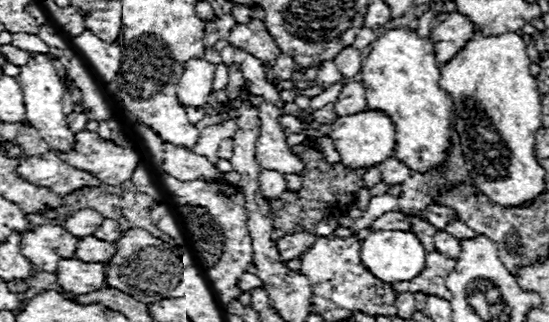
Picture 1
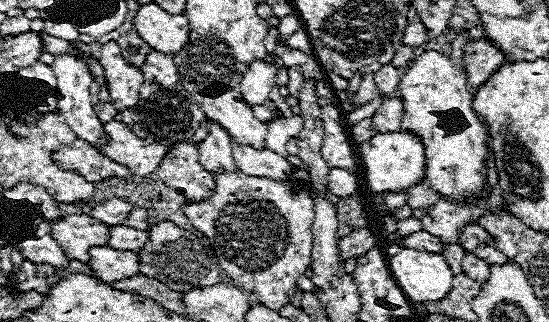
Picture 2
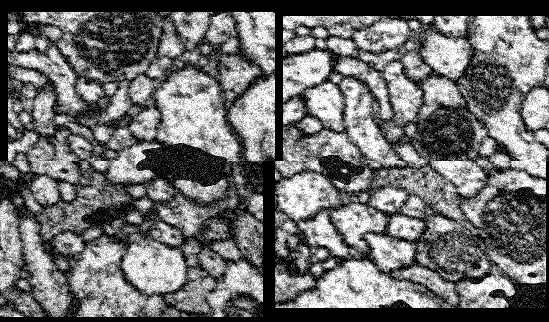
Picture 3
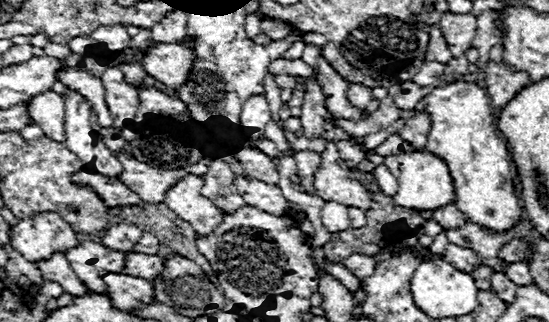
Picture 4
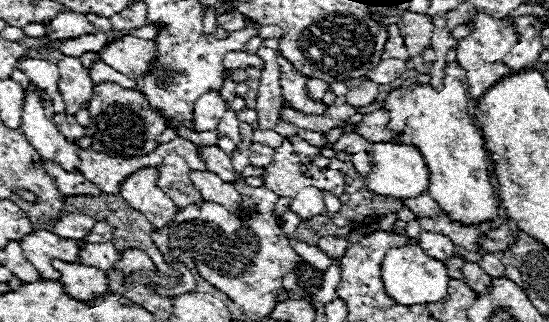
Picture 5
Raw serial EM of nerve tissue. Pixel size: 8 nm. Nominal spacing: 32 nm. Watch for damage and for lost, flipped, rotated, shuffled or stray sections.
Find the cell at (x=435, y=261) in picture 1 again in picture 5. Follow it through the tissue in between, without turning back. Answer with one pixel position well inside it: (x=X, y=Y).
(x=453, y=312)

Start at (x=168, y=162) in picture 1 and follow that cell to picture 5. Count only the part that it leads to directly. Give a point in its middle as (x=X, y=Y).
(x=214, y=188)

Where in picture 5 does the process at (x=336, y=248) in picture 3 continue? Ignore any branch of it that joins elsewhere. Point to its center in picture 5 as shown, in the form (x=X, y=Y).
(x=12, y=257)

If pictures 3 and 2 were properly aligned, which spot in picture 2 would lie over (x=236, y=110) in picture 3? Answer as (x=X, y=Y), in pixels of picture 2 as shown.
(x=481, y=100)

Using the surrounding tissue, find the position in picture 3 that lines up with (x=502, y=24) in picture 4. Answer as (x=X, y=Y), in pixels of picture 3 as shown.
(x=236, y=21)

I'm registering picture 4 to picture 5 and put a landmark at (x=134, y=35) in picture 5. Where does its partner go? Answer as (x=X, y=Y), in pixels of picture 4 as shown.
(x=177, y=45)

